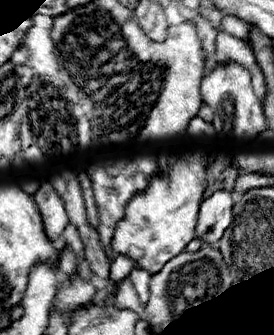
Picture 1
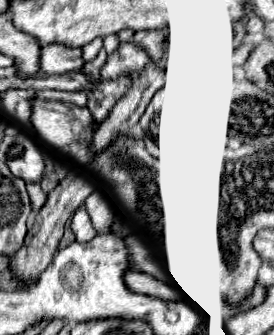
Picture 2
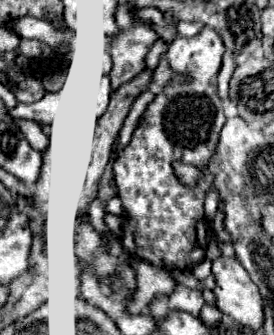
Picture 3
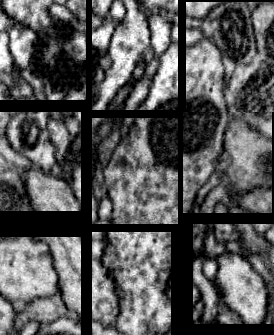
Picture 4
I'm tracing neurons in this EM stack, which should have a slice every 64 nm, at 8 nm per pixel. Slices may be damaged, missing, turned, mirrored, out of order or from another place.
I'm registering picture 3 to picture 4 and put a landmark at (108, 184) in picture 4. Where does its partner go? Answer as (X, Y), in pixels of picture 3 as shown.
(115, 172)

